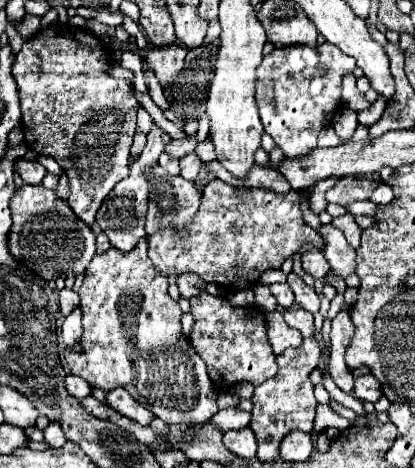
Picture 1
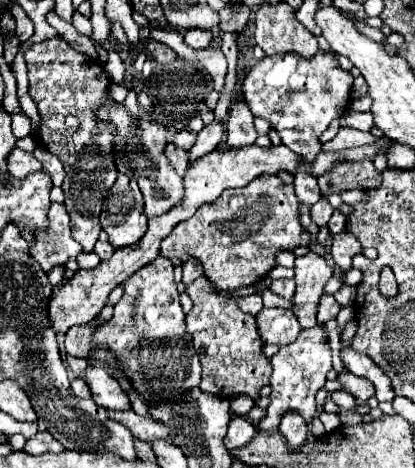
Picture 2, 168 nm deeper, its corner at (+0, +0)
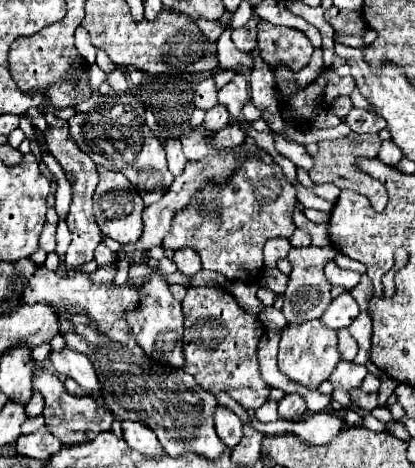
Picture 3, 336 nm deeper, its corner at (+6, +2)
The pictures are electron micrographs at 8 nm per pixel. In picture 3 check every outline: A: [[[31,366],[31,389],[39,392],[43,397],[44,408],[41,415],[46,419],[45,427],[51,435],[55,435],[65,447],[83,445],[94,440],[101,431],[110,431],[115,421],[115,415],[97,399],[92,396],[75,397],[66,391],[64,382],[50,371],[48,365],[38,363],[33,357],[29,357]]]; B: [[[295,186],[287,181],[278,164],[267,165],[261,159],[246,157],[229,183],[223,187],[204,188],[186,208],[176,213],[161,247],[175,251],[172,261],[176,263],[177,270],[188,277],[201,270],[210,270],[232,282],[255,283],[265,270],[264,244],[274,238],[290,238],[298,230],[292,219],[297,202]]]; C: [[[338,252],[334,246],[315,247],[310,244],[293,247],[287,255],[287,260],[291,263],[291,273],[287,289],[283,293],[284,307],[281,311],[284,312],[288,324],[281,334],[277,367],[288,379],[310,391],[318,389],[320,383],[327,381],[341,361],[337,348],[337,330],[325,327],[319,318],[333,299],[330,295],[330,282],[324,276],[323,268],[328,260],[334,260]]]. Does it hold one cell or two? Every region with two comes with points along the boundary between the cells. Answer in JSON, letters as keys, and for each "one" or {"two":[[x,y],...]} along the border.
{"A":"one","B":{"two":[[175,252],[179,248],[191,248],[197,254],[203,269]]},"C":{"two":[[318,318],[303,322],[288,324]]}}

